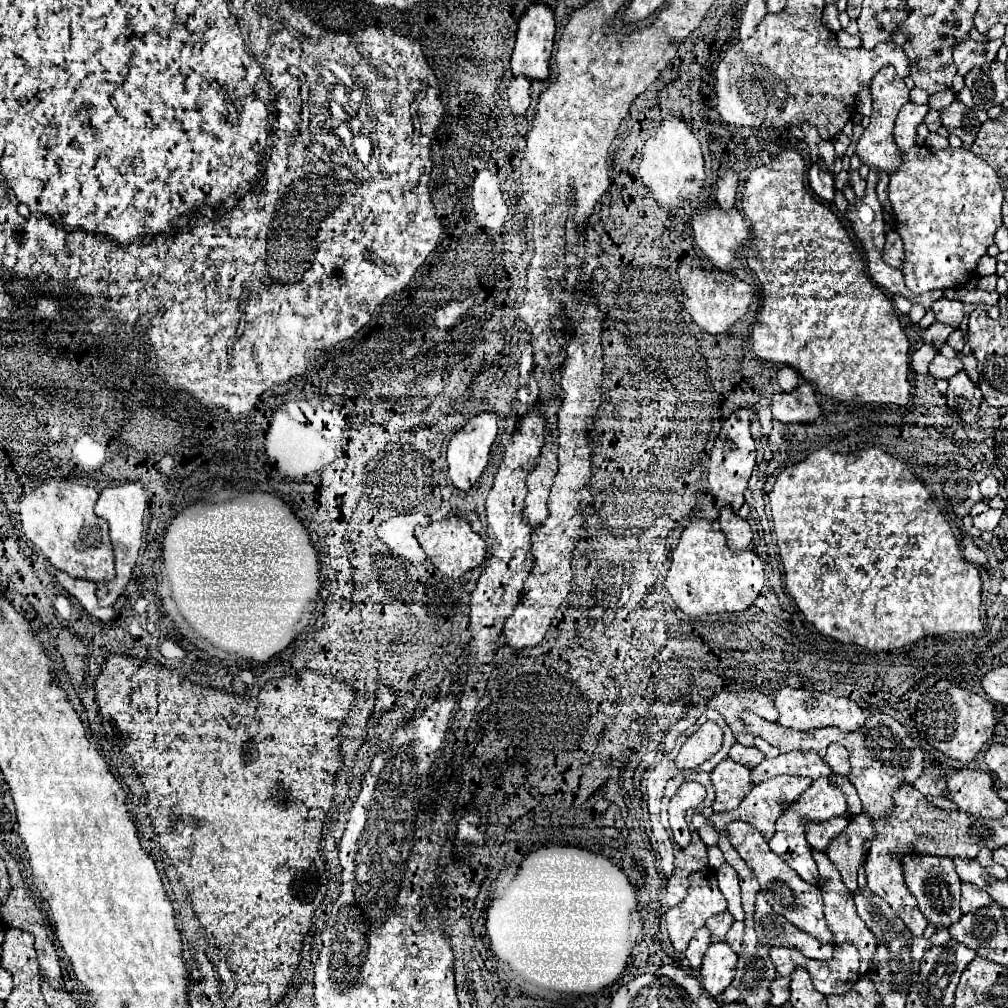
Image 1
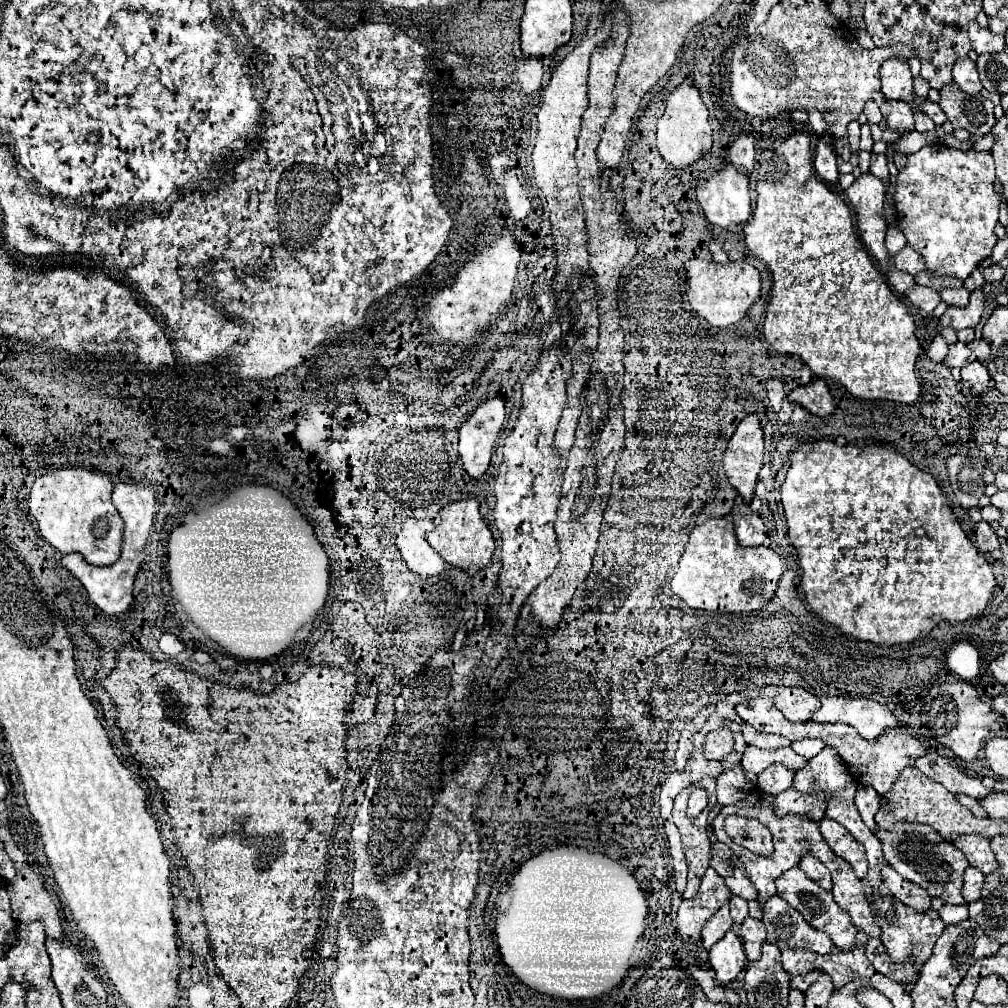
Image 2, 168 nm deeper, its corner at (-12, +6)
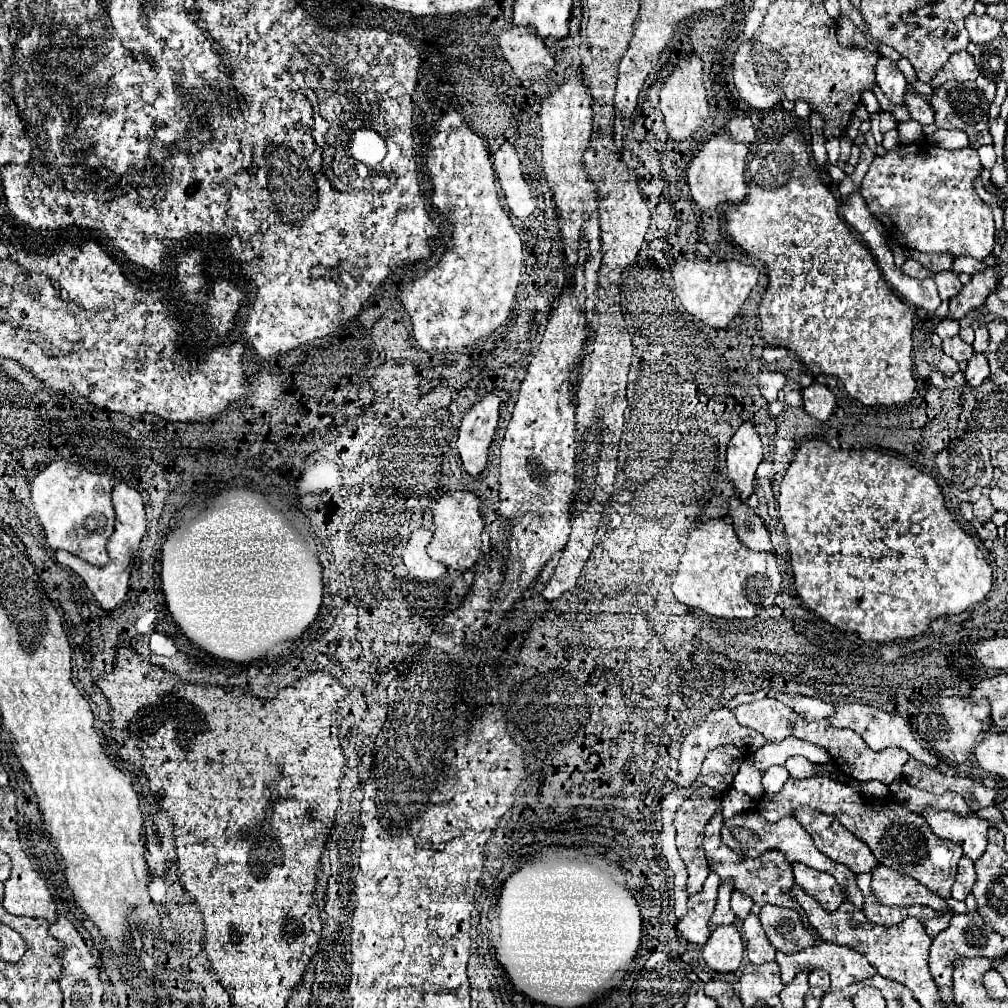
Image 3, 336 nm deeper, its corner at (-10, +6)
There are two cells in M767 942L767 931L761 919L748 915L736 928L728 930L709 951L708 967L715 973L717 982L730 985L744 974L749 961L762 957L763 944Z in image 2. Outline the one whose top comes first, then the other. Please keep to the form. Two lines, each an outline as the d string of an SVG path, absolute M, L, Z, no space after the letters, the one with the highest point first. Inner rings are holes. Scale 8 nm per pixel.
M748 915L744 922L737 927L747 961L756 961L762 957L763 944L767 942L767 931L761 919Z
M733 928L710 948L707 966L715 973L718 983L730 985L731 981L744 974L747 963L741 937Z

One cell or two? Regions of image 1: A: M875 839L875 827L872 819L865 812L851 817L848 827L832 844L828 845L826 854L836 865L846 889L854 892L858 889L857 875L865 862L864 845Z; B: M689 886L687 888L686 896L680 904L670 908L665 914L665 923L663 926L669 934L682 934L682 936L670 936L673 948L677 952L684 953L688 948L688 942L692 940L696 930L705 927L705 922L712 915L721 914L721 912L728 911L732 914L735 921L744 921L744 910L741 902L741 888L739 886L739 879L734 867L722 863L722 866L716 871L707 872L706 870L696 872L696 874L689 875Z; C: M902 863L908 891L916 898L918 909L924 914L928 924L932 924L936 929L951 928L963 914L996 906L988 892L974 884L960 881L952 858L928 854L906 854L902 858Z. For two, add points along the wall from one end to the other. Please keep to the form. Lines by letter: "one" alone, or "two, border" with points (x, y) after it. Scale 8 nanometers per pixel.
A: one
B: two, border (715, 871), (715, 880), (727, 901), (727, 910)
C: two, border (961, 882), (959, 908), (963, 913)

